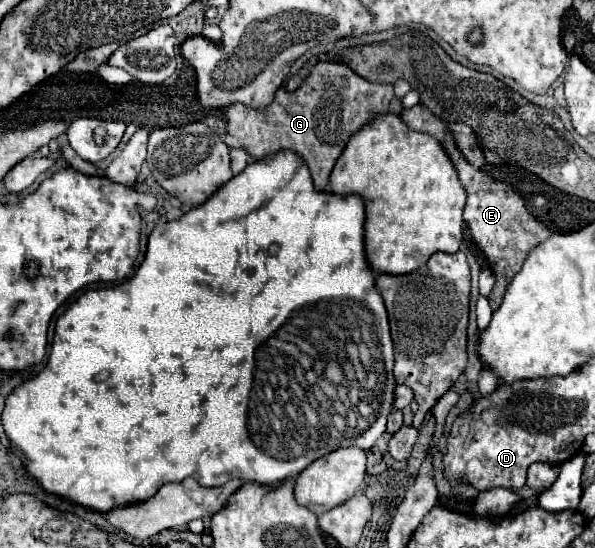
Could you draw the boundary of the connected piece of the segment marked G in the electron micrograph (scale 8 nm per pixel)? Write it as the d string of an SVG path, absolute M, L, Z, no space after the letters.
M317 62L295 92L277 92L267 108L251 110L241 104L229 106L225 110L225 144L245 148L255 160L279 150L293 150L307 162L315 186L325 190L349 136L375 114L387 112L391 98L391 84L371 84L343 62Z

